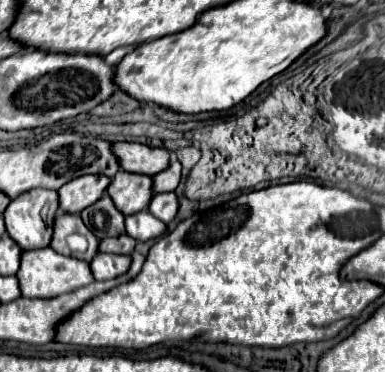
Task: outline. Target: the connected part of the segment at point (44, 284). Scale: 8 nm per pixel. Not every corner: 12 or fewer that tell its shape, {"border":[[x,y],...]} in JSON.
{"border":[[22,251],[22,297],[56,297],[94,281],[86,261]]}

